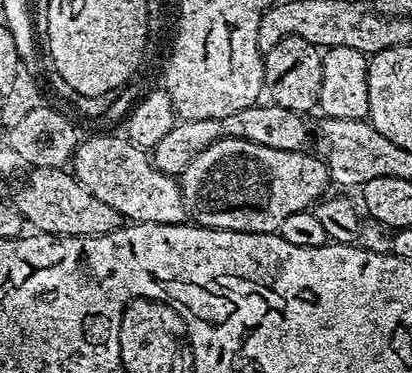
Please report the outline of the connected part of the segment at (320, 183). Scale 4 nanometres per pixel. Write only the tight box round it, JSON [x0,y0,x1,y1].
[180,138,330,234]

